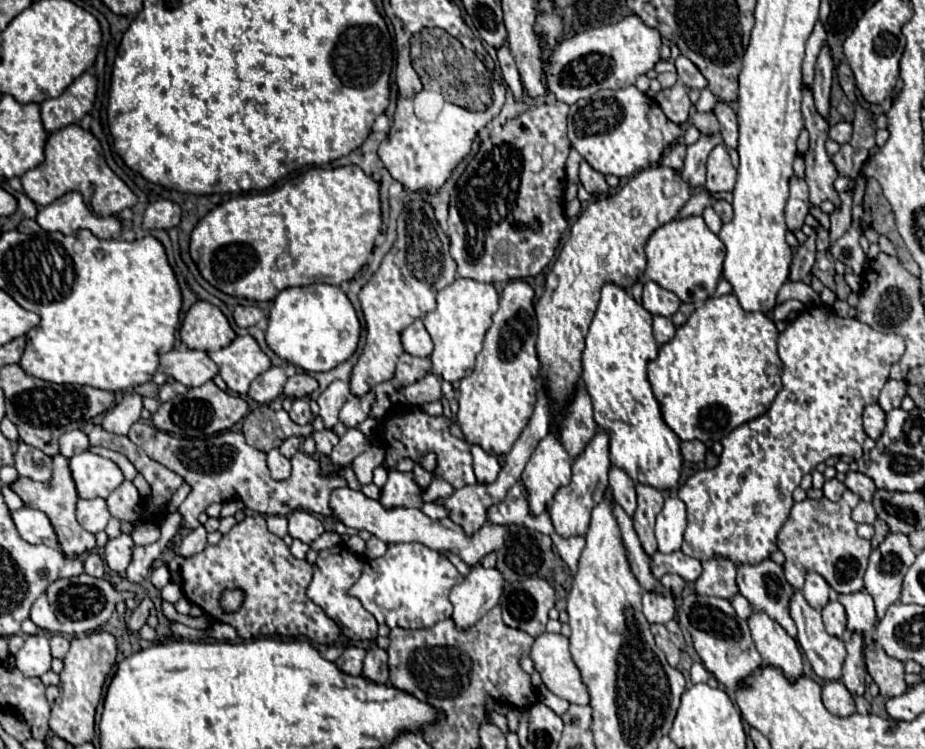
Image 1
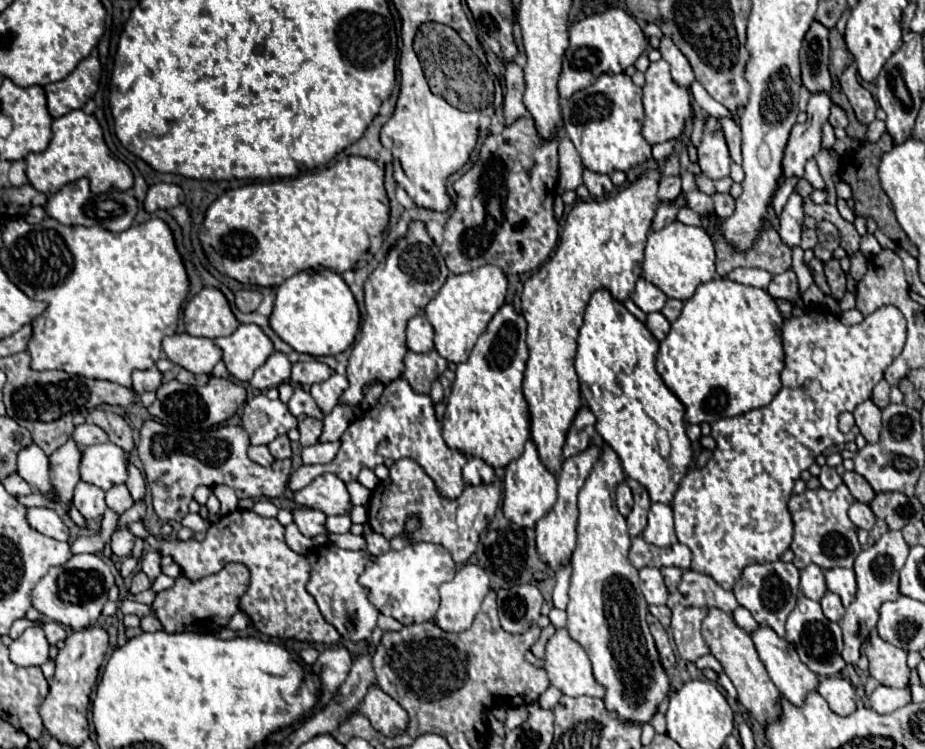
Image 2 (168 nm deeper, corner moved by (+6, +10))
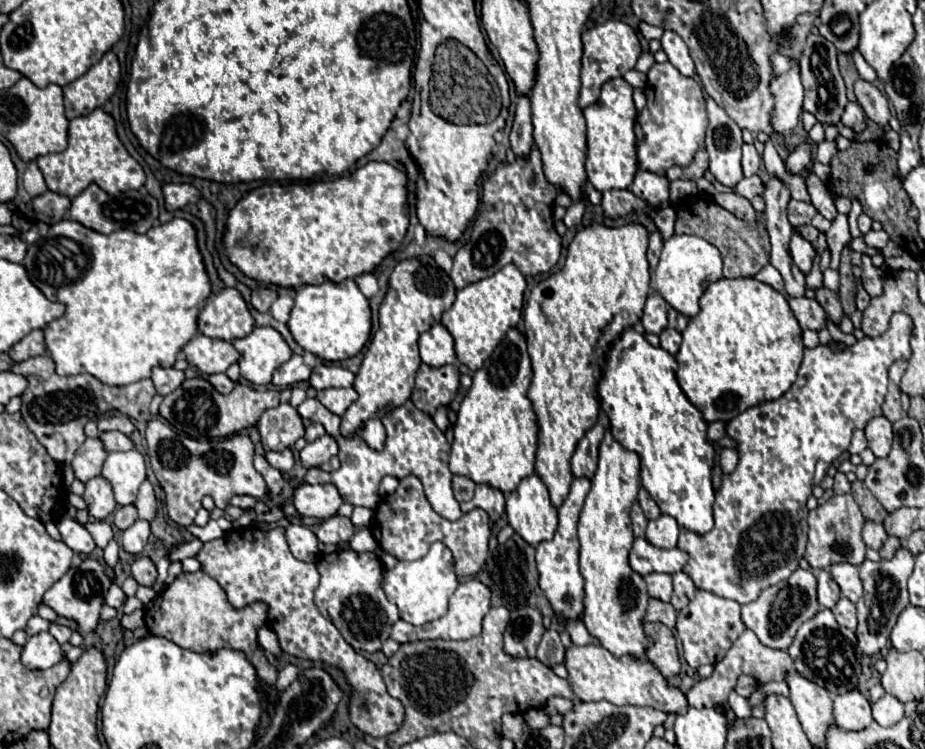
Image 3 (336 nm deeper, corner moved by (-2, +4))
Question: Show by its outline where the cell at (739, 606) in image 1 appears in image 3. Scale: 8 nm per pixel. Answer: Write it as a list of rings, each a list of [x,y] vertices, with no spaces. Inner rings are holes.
[[[744,631],[734,645],[730,647],[730,651],[726,653],[726,657],[714,665],[714,673],[708,679],[700,679],[698,683],[694,683],[686,697],[690,707],[702,709],[702,707],[714,707],[720,713],[726,713],[728,709],[728,693],[736,687],[736,681],[740,675],[750,675],[756,679],[756,683],[768,683],[768,681],[784,681],[784,677],[794,671],[792,659],[786,651],[778,651],[778,649],[768,649],[764,645],[760,645],[760,641],[756,641],[756,635],[752,631]]]

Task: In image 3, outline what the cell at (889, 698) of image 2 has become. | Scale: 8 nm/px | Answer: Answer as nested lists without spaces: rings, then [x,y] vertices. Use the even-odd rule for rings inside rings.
[[[886,693],[882,699],[872,703],[872,715],[878,725],[890,727],[904,717],[904,705],[900,701],[896,701],[896,697]]]

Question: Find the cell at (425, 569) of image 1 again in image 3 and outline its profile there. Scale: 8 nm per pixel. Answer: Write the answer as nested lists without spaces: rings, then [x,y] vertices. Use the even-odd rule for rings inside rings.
[[[434,543],[430,551],[416,561],[400,561],[394,569],[384,571],[384,591],[386,597],[398,607],[400,617],[412,625],[424,625],[428,621],[440,619],[448,611],[448,599],[458,587],[458,577],[454,575],[452,553],[444,543]]]

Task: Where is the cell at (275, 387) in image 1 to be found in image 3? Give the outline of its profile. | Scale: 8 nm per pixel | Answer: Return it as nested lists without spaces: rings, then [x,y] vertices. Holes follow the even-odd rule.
[[[292,355],[290,361],[286,361],[284,365],[280,365],[280,369],[276,369],[274,373],[274,379],[272,383],[280,389],[284,387],[292,387],[300,381],[306,381],[310,379],[310,373],[312,373],[312,367],[308,367],[300,355]]]

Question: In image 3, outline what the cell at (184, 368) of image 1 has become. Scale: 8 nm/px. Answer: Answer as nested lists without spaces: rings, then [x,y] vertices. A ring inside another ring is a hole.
[[[198,333],[194,339],[190,339],[182,351],[190,365],[198,367],[200,371],[204,371],[208,375],[224,373],[240,357],[240,353],[232,347],[232,343],[206,337],[202,333]]]

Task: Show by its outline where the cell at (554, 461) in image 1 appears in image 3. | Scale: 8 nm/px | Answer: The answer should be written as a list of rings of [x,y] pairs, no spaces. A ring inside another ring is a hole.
[[[538,475],[522,479],[516,493],[506,497],[508,523],[528,545],[534,547],[554,537],[558,525],[556,513],[556,507],[550,503],[548,489]]]

